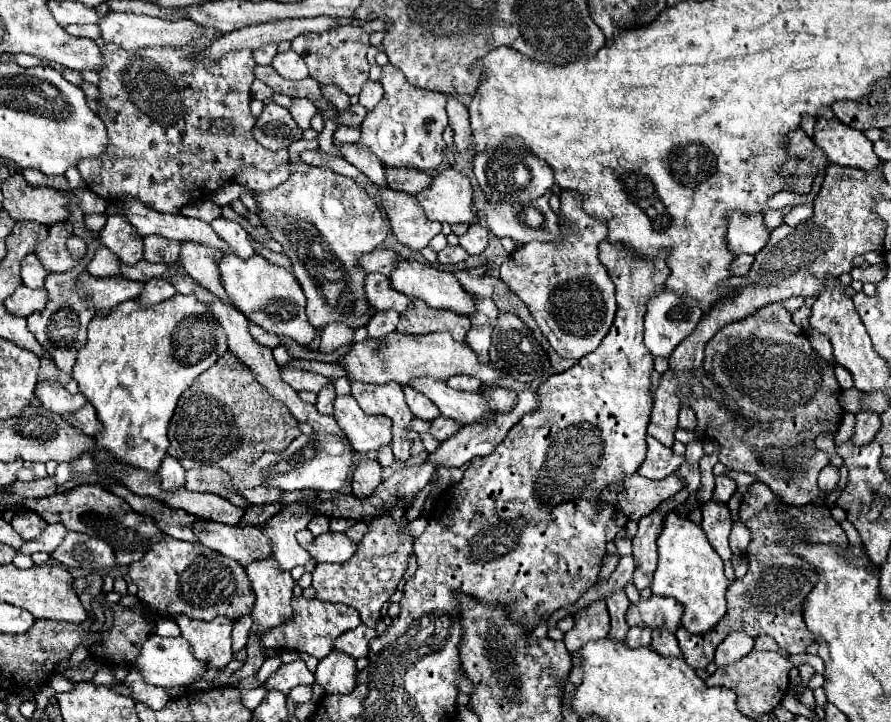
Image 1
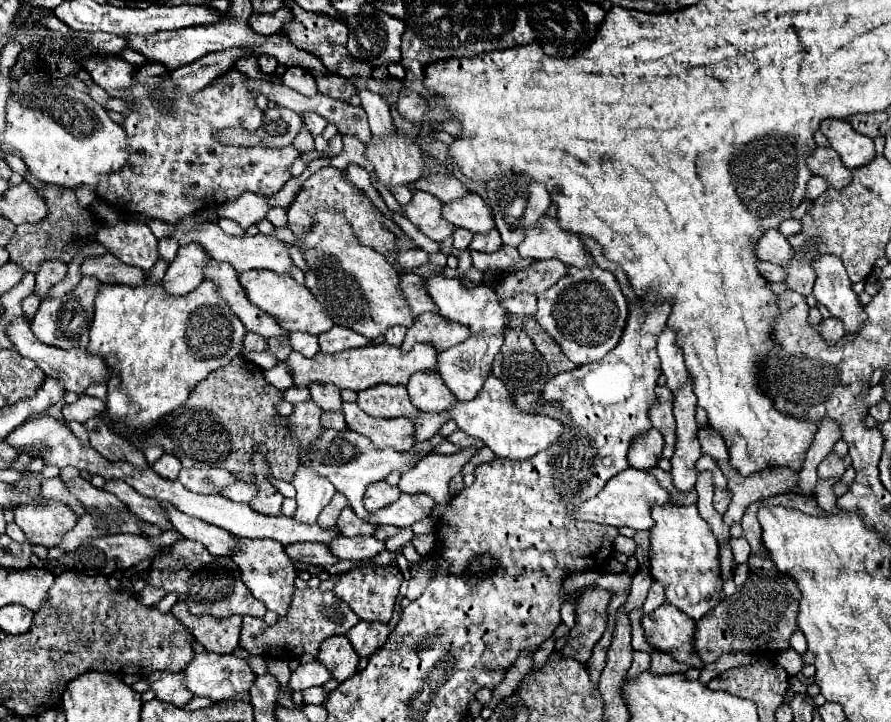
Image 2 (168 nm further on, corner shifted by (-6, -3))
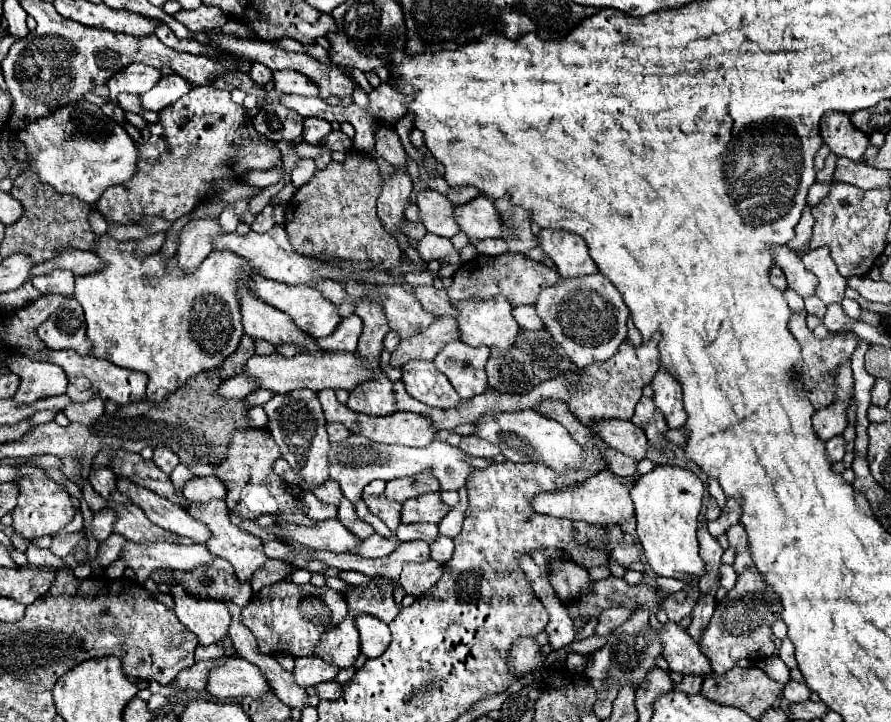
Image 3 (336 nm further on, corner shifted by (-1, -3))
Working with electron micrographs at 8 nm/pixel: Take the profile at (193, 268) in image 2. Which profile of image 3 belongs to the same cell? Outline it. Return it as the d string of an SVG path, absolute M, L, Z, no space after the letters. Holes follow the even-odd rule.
M192 219L184 225L178 237L176 261L184 273L194 273L200 263L212 253L212 237L222 229L216 219Z

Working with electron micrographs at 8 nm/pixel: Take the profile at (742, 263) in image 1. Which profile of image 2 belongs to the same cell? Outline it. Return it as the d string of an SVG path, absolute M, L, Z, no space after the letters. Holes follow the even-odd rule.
M759 263L759 271L763 273L763 277L767 277L769 281L785 281L787 273L783 267L773 265L773 263Z

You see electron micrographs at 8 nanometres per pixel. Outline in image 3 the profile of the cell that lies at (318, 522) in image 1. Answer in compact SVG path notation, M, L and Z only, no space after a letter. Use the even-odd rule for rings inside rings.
M328 479L324 485L320 485L318 489L314 489L314 495L316 495L322 503L326 503L326 505L336 505L336 507L338 507L338 501L342 499L342 491L340 491L338 483L332 481L332 479Z

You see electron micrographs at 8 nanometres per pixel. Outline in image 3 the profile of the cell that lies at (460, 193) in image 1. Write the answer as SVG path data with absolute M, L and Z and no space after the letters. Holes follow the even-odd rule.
M480 195L466 205L458 205L454 211L454 219L460 225L460 231L468 235L470 241L480 241L488 237L500 235L500 217L494 209L494 203Z

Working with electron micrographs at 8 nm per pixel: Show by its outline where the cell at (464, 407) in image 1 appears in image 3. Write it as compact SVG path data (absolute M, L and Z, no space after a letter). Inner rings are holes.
M520 409L520 411L496 411L490 415L482 415L474 423L474 435L498 445L502 455L514 463L544 463L552 467L558 475L566 473L568 469L578 469L584 461L582 447L570 437L564 425L554 419L542 417L534 409Z

